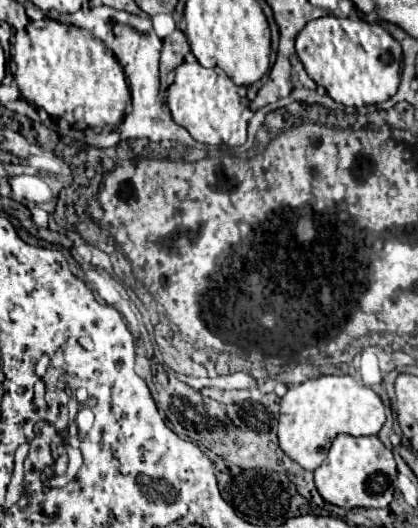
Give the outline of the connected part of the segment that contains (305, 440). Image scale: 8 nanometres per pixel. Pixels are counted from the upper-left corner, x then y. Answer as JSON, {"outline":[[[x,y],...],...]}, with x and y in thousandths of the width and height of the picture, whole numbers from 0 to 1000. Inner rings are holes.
{"outline":[[[773,710],[715,729],[696,729],[672,756],[667,843],[687,866],[734,892],[754,892],[782,866],[811,820],[844,828],[902,824],[921,801],[921,771],[907,748],[840,710]]]}

